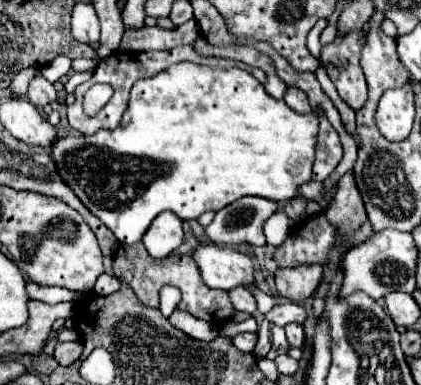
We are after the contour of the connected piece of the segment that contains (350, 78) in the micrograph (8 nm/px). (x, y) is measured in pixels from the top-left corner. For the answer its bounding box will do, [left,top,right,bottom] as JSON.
[319,29,367,111]

